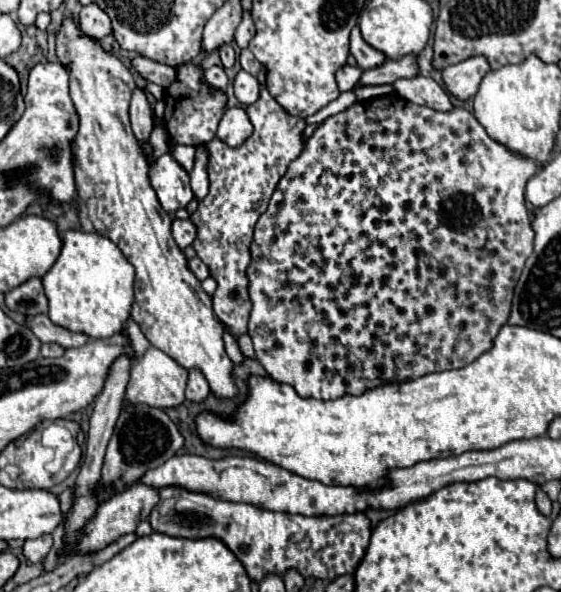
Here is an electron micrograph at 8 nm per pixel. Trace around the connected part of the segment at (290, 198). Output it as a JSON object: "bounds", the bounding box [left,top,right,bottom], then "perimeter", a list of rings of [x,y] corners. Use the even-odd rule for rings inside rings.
{"bounds":[246,94,540,400],"perimeter":[[[388,94],[388,96],[380,96],[368,102],[356,102],[352,106],[348,106],[344,112],[326,118],[316,130],[314,134],[306,140],[306,148],[302,148],[302,156],[298,156],[298,160],[290,162],[290,168],[286,170],[286,176],[282,176],[282,180],[278,182],[278,188],[274,190],[268,210],[258,218],[258,224],[254,226],[254,240],[250,244],[250,264],[246,268],[246,276],[248,276],[248,284],[250,284],[250,302],[252,302],[252,310],[250,310],[250,322],[248,322],[248,334],[252,338],[254,344],[254,354],[258,358],[258,362],[264,366],[264,370],[276,380],[276,382],[284,382],[290,384],[300,396],[304,398],[322,398],[322,400],[332,400],[332,398],[340,398],[344,394],[362,394],[364,390],[370,390],[374,386],[386,384],[386,382],[402,382],[402,380],[414,380],[420,378],[424,374],[432,374],[432,372],[444,372],[444,370],[454,370],[454,368],[462,368],[470,362],[474,362],[480,354],[488,352],[492,348],[494,336],[498,334],[498,328],[502,328],[508,322],[510,316],[510,304],[512,304],[512,296],[514,296],[514,286],[518,282],[518,276],[522,274],[524,262],[530,256],[532,248],[534,248],[534,230],[530,226],[530,218],[528,218],[528,208],[526,208],[526,200],[524,200],[524,186],[526,180],[530,176],[534,176],[540,170],[538,162],[534,158],[526,158],[520,156],[516,152],[512,152],[510,148],[506,148],[504,144],[492,140],[488,136],[488,132],[484,130],[484,126],[474,118],[472,112],[468,112],[462,106],[454,106],[448,112],[438,112],[432,110],[428,106],[420,106],[414,102],[408,102],[406,98],[398,96],[398,94]]]}

